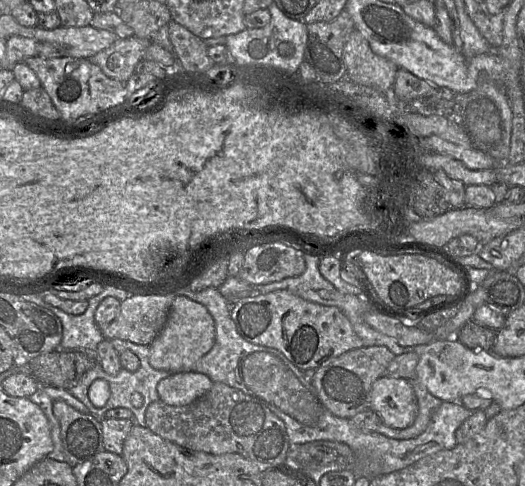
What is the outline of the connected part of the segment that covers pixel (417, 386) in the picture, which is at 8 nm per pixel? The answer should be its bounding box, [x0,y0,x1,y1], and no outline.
[376,381,442,440]

